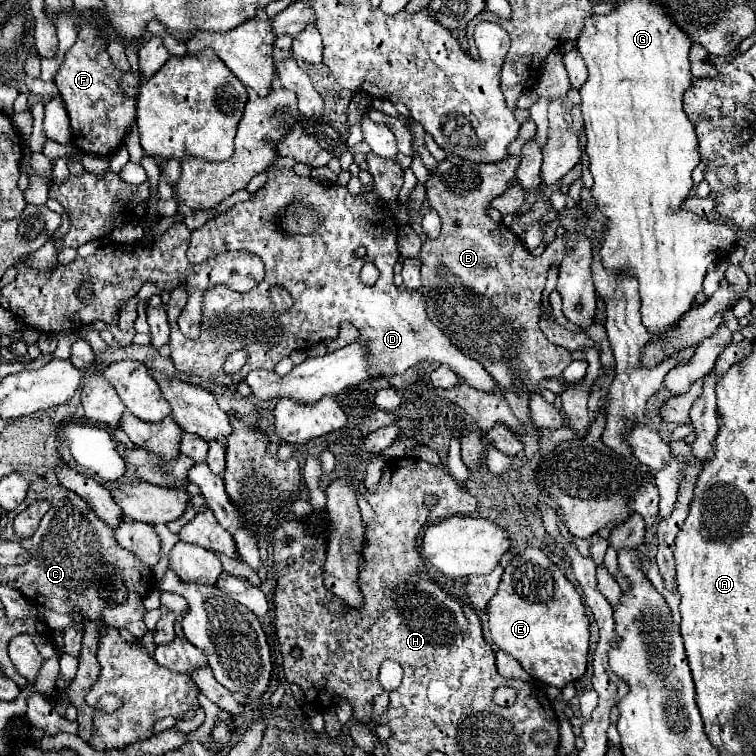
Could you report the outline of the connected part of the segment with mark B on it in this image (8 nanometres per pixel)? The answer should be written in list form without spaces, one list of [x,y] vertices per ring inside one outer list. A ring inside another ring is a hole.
[[[506,157],[500,163],[472,163],[462,161],[460,165],[446,161],[446,173],[432,171],[426,181],[426,197],[434,211],[442,219],[442,233],[434,241],[424,241],[420,249],[422,261],[422,295],[426,299],[426,313],[430,321],[466,355],[482,363],[482,367],[494,377],[500,389],[510,387],[514,377],[518,377],[528,391],[534,391],[536,383],[548,377],[560,377],[564,367],[570,365],[570,351],[552,345],[538,321],[542,291],[546,285],[546,271],[550,263],[562,259],[566,251],[566,241],[554,239],[540,257],[530,255],[524,243],[512,233],[502,235],[502,227],[488,217],[488,205],[494,195],[502,195],[506,183],[516,179],[516,165],[520,157]]]

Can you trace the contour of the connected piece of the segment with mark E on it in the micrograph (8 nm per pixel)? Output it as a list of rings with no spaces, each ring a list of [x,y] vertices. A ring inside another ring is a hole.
[[[530,547],[510,559],[486,613],[496,647],[518,659],[534,679],[562,689],[586,673],[590,645],[586,609],[574,585],[544,551]]]

